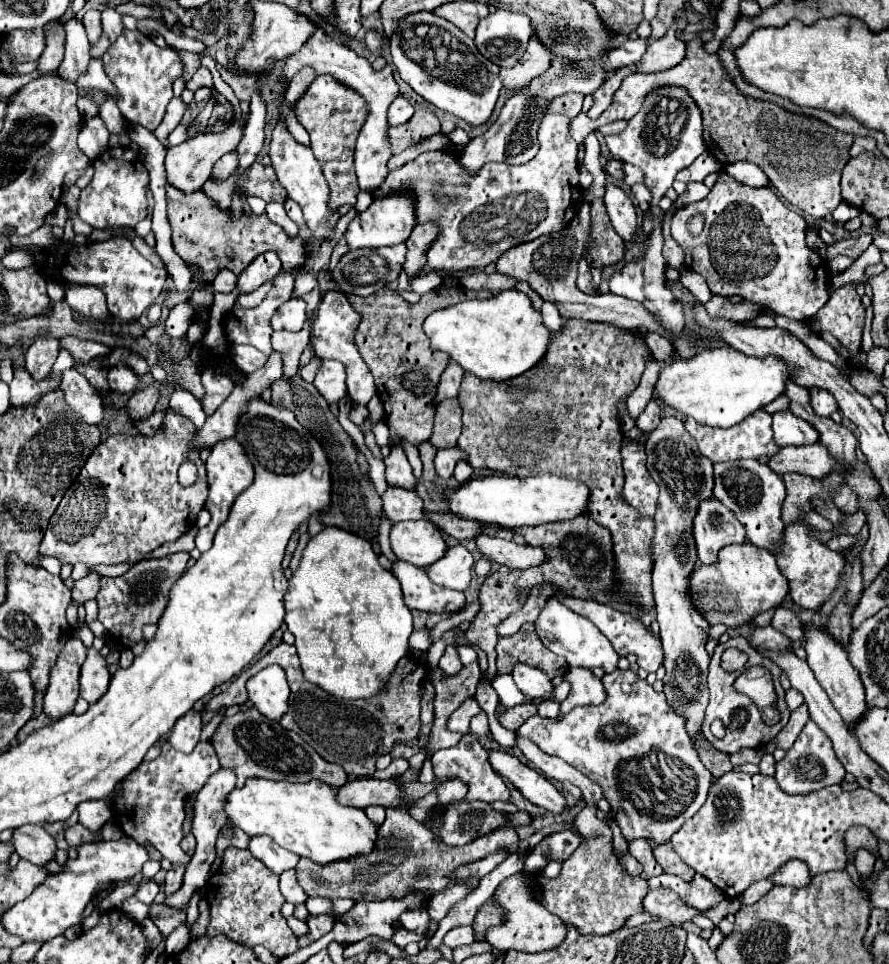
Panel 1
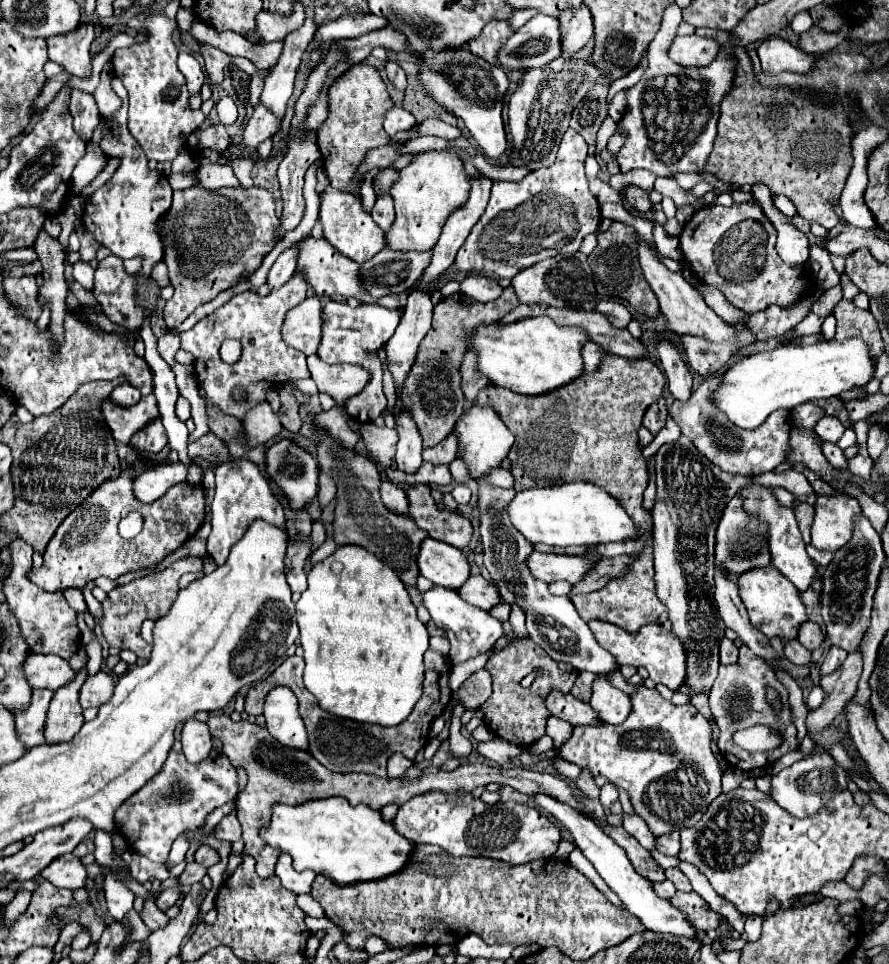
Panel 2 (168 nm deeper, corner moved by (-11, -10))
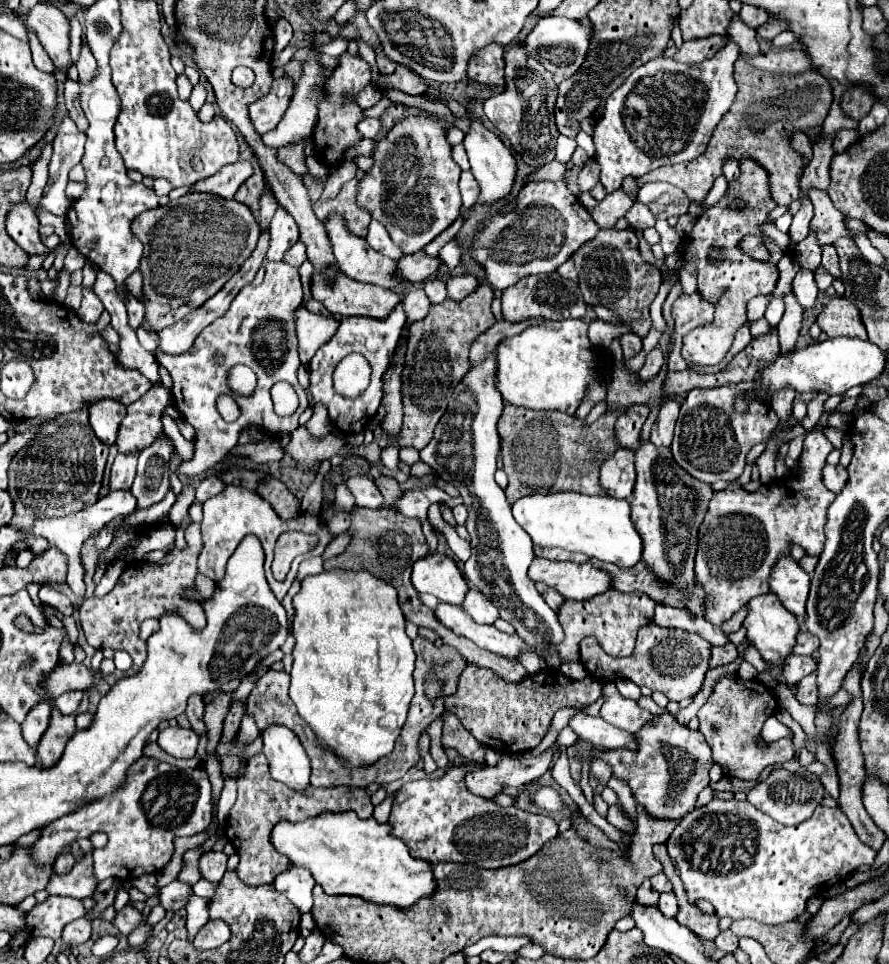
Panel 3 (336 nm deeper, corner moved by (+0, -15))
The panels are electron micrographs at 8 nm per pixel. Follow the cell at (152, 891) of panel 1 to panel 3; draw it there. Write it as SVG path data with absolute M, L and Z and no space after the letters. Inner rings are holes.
M171 882L167 884L165 888L161 888L159 892L159 904L165 908L165 910L181 910L185 908L185 902L187 902L187 896L191 894L191 886L187 884L181 884L181 882Z

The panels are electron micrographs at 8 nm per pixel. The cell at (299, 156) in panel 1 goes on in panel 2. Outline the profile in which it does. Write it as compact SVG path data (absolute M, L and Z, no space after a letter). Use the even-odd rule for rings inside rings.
M326 187L326 191L320 193L320 221L324 225L324 239L330 241L342 255L360 265L370 261L378 251L388 245L388 241L384 239L384 231L380 231L370 213L364 211L360 195Z

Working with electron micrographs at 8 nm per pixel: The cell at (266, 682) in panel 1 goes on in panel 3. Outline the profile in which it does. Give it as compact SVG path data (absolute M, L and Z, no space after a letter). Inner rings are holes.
M271 724L261 732L261 740L263 754L271 766L271 776L293 790L305 790L311 766L295 732L287 726Z

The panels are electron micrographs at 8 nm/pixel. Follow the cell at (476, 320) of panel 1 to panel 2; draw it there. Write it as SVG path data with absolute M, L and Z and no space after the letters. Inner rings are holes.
M548 317L522 319L510 325L482 325L468 335L470 347L478 351L478 367L488 379L520 395L546 395L584 373L582 347L588 333L582 327L560 327Z

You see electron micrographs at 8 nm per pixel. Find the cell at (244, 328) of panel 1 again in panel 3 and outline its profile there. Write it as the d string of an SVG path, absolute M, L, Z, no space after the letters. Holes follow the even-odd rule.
M267 262L263 284L245 286L231 302L231 308L197 336L197 340L191 346L193 352L187 350L181 356L157 356L157 362L165 366L173 378L171 394L177 410L195 428L195 456L191 460L181 460L177 468L179 476L189 478L213 468L237 444L239 432L245 424L259 426L269 434L293 432L299 426L299 416L305 410L305 406L309 406L307 394L297 382L297 368L301 362L297 356L293 310L301 302L303 286L299 270L287 262ZM215 352L221 352L225 356L225 362L221 366L215 366L211 360ZM237 364L245 364L257 374L257 388L251 396L235 394L227 386L229 370ZM279 380L289 382L299 396L299 408L291 416L277 416L273 412L269 390ZM227 392L235 398L235 402L241 408L241 416L231 424L225 422L215 408L217 396Z

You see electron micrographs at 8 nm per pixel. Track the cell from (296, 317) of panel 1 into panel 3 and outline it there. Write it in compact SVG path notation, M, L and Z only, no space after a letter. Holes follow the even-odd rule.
M303 304L295 312L295 330L299 340L299 358L303 364L315 356L315 352L335 334L339 322L335 318L325 318L321 314L309 312Z

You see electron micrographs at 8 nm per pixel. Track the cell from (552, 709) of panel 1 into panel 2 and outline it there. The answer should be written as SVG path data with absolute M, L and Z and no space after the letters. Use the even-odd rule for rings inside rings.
M550 717L548 719L548 727L546 727L546 735L552 737L554 741L554 751L558 751L570 737L572 737L572 725L570 723L564 723L562 719L558 717Z

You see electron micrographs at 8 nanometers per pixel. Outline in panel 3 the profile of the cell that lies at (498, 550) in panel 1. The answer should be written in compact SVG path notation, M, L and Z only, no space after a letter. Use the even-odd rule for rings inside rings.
M535 558L529 566L529 578L533 582L543 582L573 600L589 600L611 588L609 574L595 568L591 562L575 564Z

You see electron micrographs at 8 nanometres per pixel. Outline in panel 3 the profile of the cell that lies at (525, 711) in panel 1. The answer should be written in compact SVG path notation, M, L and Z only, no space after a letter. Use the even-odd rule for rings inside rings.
M467 664L459 676L459 686L453 696L445 698L445 708L453 712L465 730L469 730L479 744L501 754L517 754L533 750L551 724L553 714L563 706L585 708L593 704L603 692L603 682L587 676L581 682L569 680L559 670L547 668L537 674L525 676L521 682L505 682L491 668Z

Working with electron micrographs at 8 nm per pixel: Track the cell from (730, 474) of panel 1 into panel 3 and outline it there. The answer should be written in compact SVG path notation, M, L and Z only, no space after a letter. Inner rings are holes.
M781 556L769 574L769 586L783 606L795 616L805 616L805 600L809 594L809 574L791 556Z

